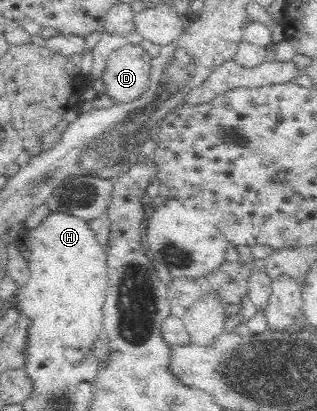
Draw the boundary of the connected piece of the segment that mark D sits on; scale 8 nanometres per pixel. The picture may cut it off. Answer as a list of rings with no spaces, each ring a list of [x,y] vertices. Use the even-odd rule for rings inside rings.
[[[127,42],[107,56],[99,85],[114,105],[137,100],[150,87],[151,63],[150,53],[141,44]]]

